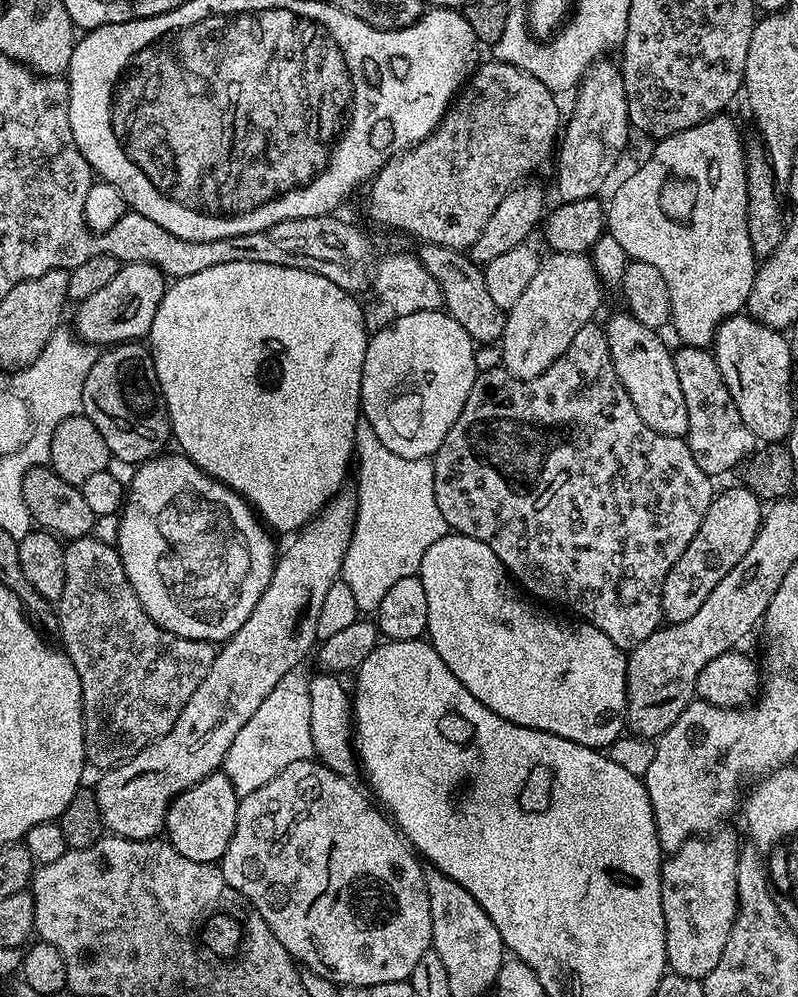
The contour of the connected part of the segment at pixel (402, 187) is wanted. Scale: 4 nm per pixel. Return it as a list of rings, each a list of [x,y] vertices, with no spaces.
[[[495,58],[489,60],[489,64],[481,63],[476,71],[472,73],[467,84],[464,85],[459,93],[458,98],[449,104],[448,110],[441,118],[439,126],[421,144],[414,144],[407,152],[399,153],[372,177],[370,187],[367,189],[367,191],[369,190],[368,216],[374,223],[385,224],[388,228],[397,228],[400,232],[409,232],[410,235],[417,236],[417,241],[426,244],[437,244],[438,246],[461,250],[471,249],[478,238],[478,234],[482,234],[482,226],[486,226],[490,214],[494,214],[494,210],[498,210],[498,202],[502,202],[502,198],[506,198],[509,190],[515,188],[517,184],[527,177],[524,176],[527,172],[534,171],[548,155],[550,155],[549,157],[553,155],[554,145],[558,140],[558,129],[562,124],[560,108],[556,105],[557,97],[546,86],[542,86],[542,82],[538,82],[536,78],[529,75],[528,72],[524,72],[521,68],[515,68],[513,64],[503,64]]]

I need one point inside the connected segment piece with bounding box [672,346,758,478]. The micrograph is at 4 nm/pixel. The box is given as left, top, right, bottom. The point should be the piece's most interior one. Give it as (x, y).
(719, 440)

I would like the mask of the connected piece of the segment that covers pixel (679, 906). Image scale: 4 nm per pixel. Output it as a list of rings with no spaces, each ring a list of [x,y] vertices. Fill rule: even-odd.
[[[725,830],[707,838],[687,840],[679,850],[663,861],[662,914],[666,918],[666,954],[668,968],[677,976],[703,981],[718,966],[722,950],[736,922],[740,894],[736,871],[742,844]]]

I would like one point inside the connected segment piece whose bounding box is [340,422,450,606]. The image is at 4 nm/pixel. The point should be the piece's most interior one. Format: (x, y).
(397, 519)

